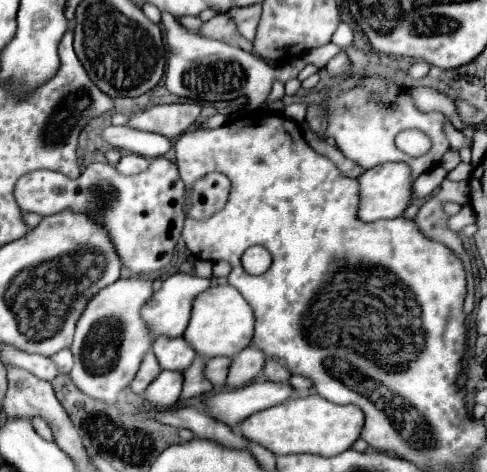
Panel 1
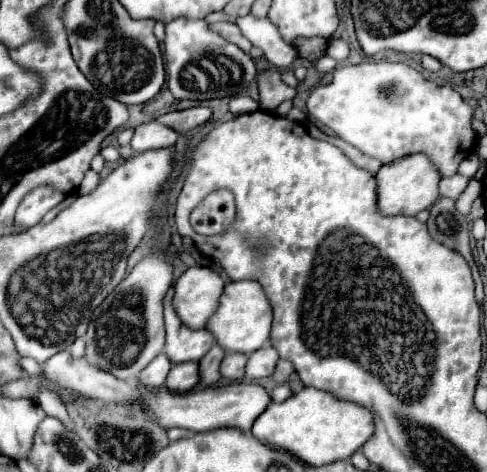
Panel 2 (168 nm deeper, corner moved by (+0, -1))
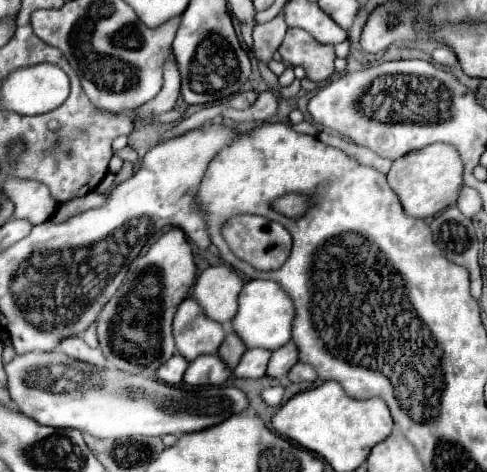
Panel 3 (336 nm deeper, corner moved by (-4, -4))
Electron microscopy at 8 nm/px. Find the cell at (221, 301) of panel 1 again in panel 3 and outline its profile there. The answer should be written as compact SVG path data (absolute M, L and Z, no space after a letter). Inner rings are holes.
M250 280L246 282L240 294L240 308L238 308L238 316L232 320L232 328L246 342L248 348L276 350L290 340L292 320L294 320L294 304L278 282Z

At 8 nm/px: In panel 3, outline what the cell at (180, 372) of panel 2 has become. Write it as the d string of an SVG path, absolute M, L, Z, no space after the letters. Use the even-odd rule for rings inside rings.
M204 354L190 362L188 372L184 374L184 382L190 386L204 384L222 384L232 376L232 368L228 368L218 354Z

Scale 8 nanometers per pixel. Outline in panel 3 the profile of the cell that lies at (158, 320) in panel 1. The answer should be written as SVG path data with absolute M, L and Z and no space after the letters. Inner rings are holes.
M228 264L206 268L194 284L194 298L204 312L220 322L230 324L238 312L238 294L244 288L242 276Z

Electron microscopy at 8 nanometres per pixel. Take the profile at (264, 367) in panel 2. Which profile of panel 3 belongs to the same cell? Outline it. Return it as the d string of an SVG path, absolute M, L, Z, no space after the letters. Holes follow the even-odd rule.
M294 342L284 344L282 348L272 352L272 360L268 364L268 376L284 376L298 362L298 348Z

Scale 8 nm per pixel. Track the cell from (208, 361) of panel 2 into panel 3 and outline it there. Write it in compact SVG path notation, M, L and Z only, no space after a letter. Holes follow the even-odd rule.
M228 332L228 334L226 334L226 338L224 338L224 342L222 342L220 350L218 350L220 358L222 358L230 368L236 368L236 364L240 362L240 358L242 358L244 352L246 352L246 344L244 344L234 332Z

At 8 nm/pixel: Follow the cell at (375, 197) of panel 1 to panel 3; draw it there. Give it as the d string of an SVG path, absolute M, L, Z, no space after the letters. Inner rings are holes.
M430 144L418 152L410 152L394 160L388 172L388 184L398 194L408 216L428 218L456 204L462 190L462 172L464 164L456 148L450 144Z

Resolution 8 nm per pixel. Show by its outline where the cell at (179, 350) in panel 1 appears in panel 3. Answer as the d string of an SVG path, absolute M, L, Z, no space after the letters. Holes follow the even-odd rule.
M188 298L180 304L174 318L174 340L178 352L188 362L202 354L214 354L224 336L224 328L210 320L194 298Z

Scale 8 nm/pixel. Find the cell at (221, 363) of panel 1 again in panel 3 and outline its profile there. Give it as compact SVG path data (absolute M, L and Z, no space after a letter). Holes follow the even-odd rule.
M250 348L242 356L240 364L234 368L234 376L238 378L262 378L266 374L272 352L266 348Z

